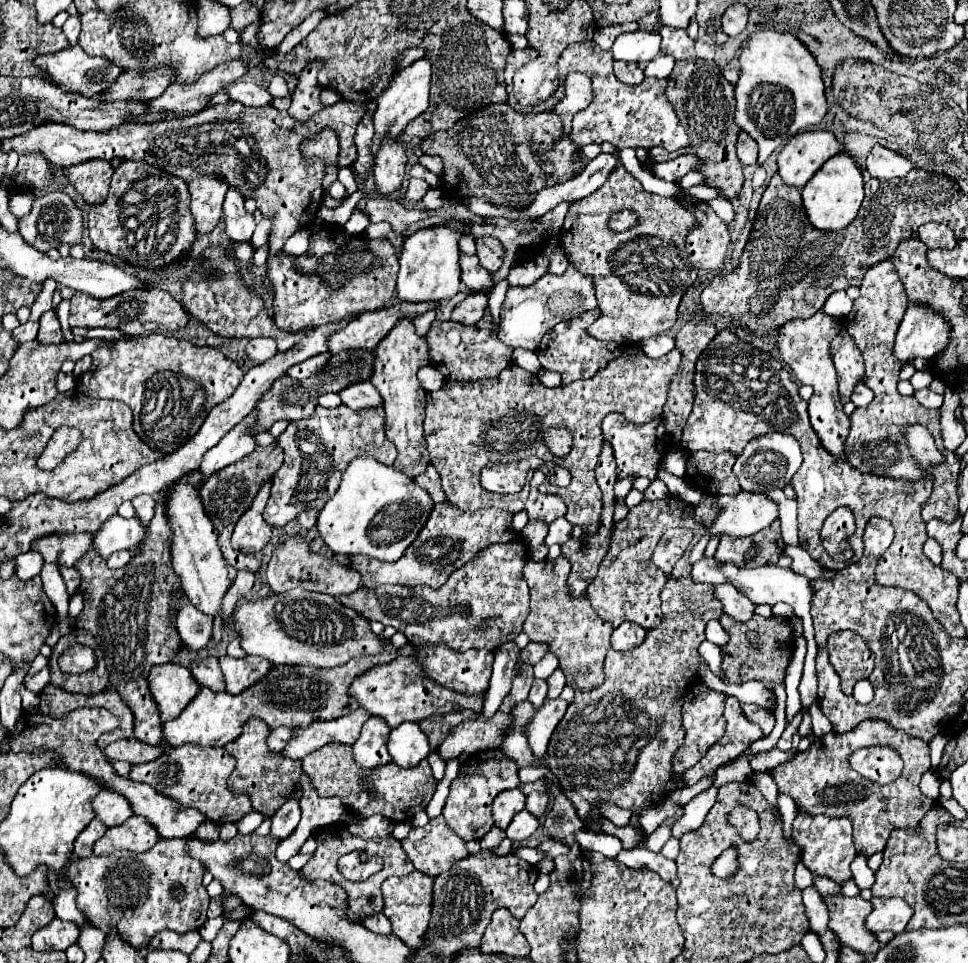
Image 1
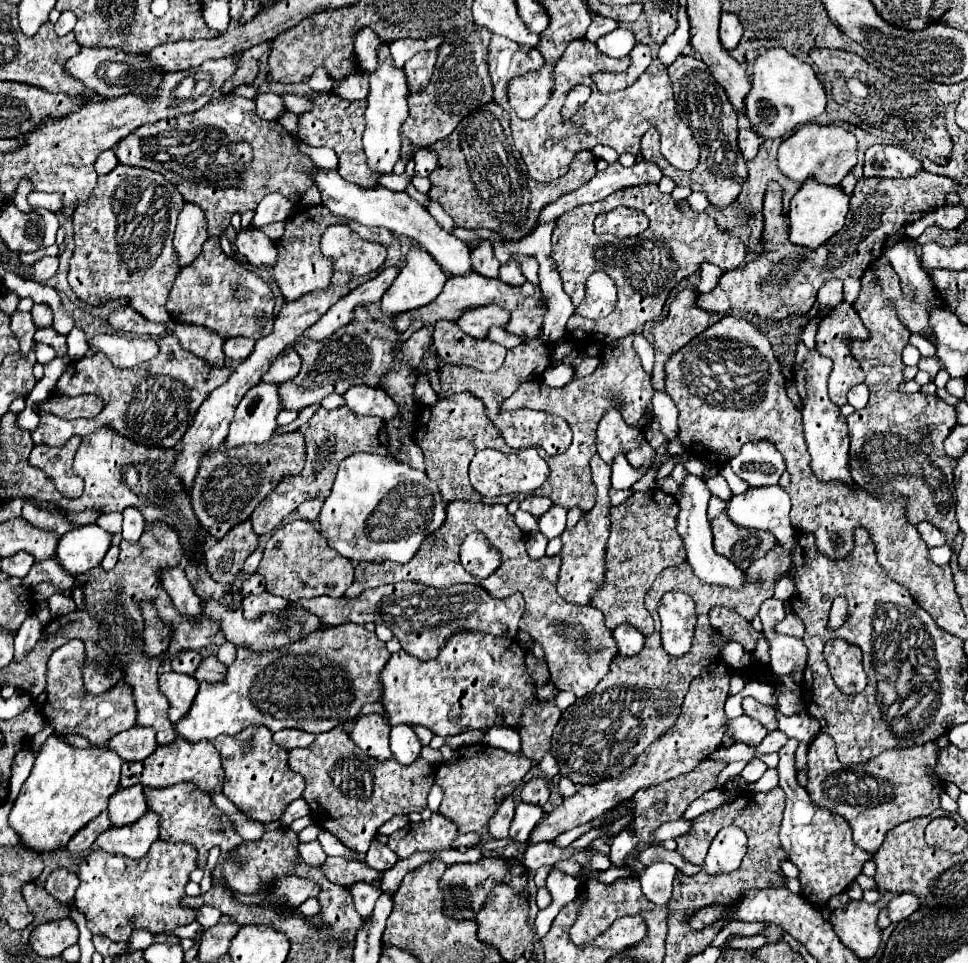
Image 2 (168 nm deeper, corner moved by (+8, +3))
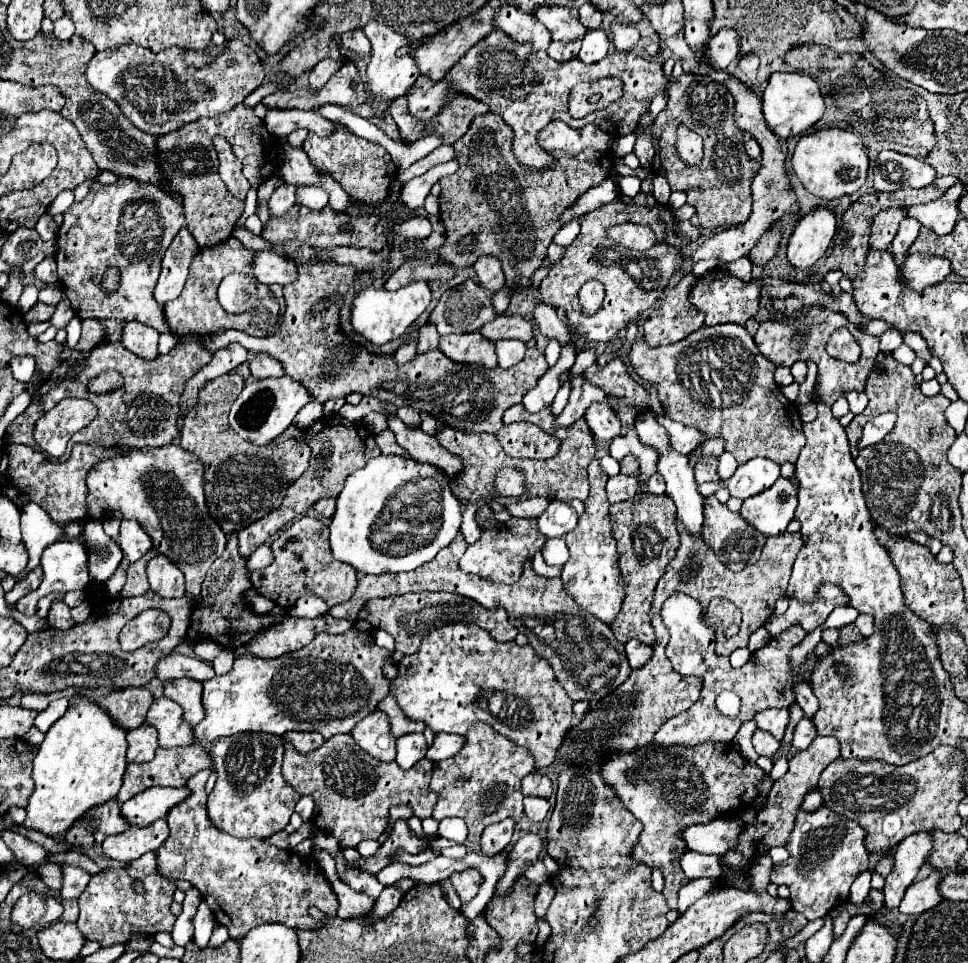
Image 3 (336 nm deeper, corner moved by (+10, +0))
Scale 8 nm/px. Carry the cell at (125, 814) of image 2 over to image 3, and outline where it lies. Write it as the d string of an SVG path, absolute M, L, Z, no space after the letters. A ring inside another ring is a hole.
M152 787L142 791L140 795L134 795L132 799L124 801L120 805L122 817L128 821L128 825L146 827L156 819L164 819L166 813L188 797L188 789L172 789L172 787Z

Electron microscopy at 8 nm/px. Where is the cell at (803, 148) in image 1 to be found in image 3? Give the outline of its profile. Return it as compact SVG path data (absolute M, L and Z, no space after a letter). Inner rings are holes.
M820 129L804 133L792 153L792 171L798 181L814 195L822 199L836 199L840 195L852 195L866 181L868 155L862 139L844 129Z

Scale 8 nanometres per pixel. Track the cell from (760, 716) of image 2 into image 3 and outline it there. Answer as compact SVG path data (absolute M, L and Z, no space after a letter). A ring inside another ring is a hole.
M764 709L758 711L754 715L754 721L758 725L758 729L768 731L770 735L774 735L778 741L784 735L784 729L788 725L788 709Z

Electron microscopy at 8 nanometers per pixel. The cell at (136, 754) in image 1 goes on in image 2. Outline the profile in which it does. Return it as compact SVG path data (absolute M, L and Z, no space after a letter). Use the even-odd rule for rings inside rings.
M132 726L108 740L108 746L126 762L146 760L156 750L156 732L154 728Z

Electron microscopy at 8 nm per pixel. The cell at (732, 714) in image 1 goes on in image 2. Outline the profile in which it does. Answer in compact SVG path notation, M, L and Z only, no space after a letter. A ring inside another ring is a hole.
M742 714L736 720L728 720L728 728L734 730L734 738L736 742L744 742L748 746L758 746L764 736L768 734L766 728L762 728L762 724L758 724L758 720Z

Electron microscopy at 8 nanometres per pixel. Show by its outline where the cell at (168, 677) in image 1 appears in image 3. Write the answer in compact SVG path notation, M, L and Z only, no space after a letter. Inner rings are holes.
M174 679L164 685L164 695L176 701L184 711L184 721L196 727L200 719L204 719L204 707L200 703L202 683L194 679Z

